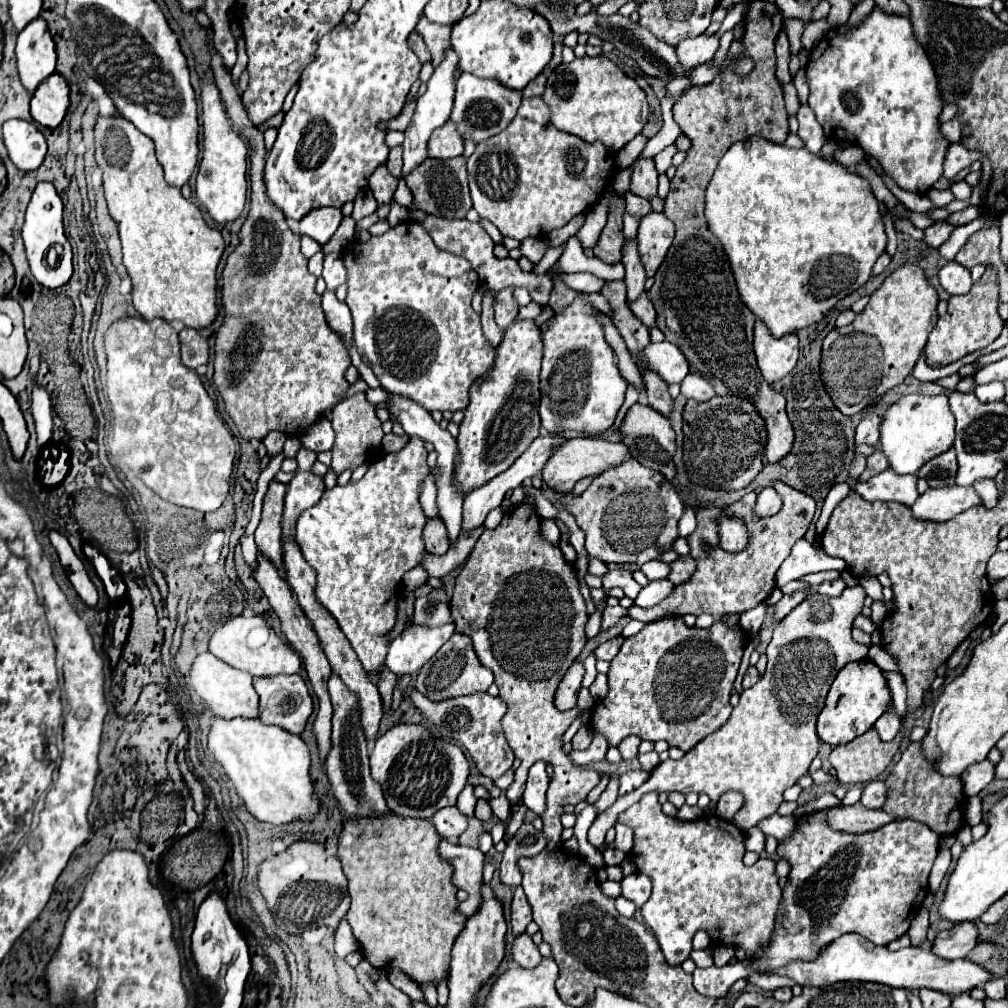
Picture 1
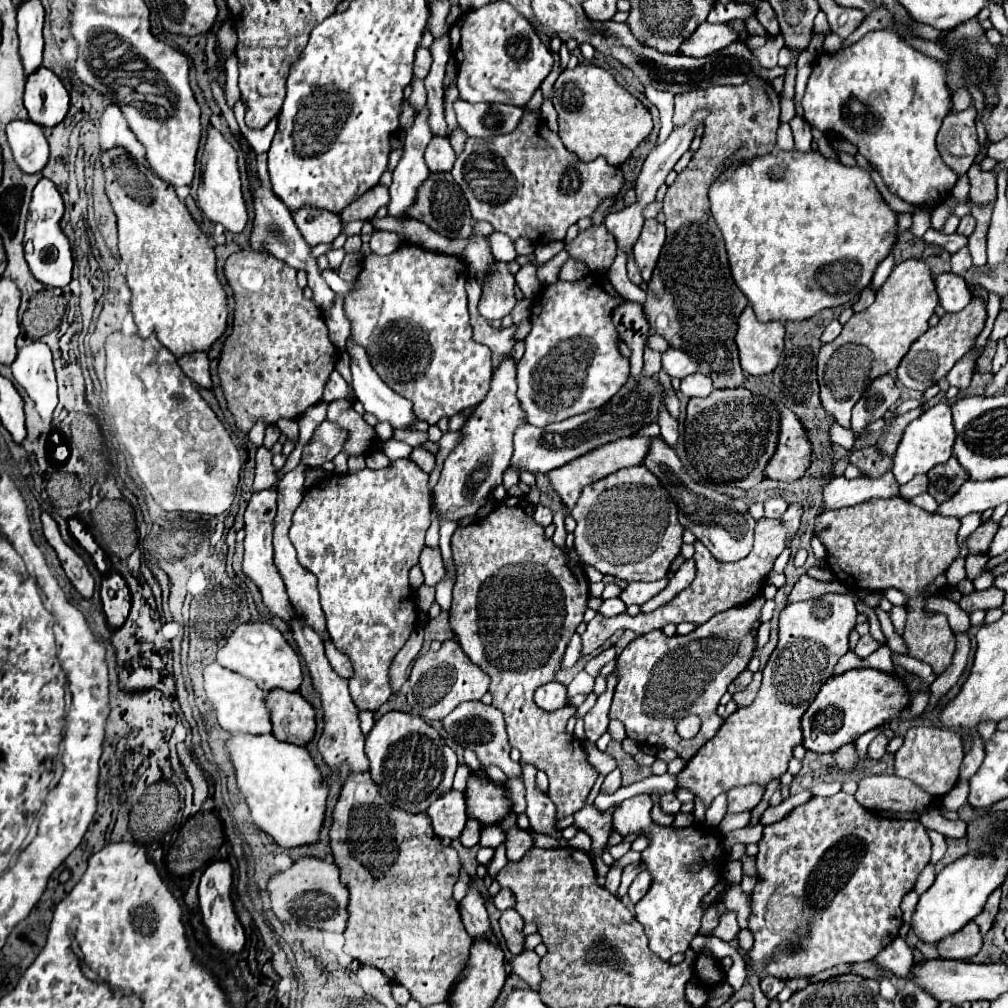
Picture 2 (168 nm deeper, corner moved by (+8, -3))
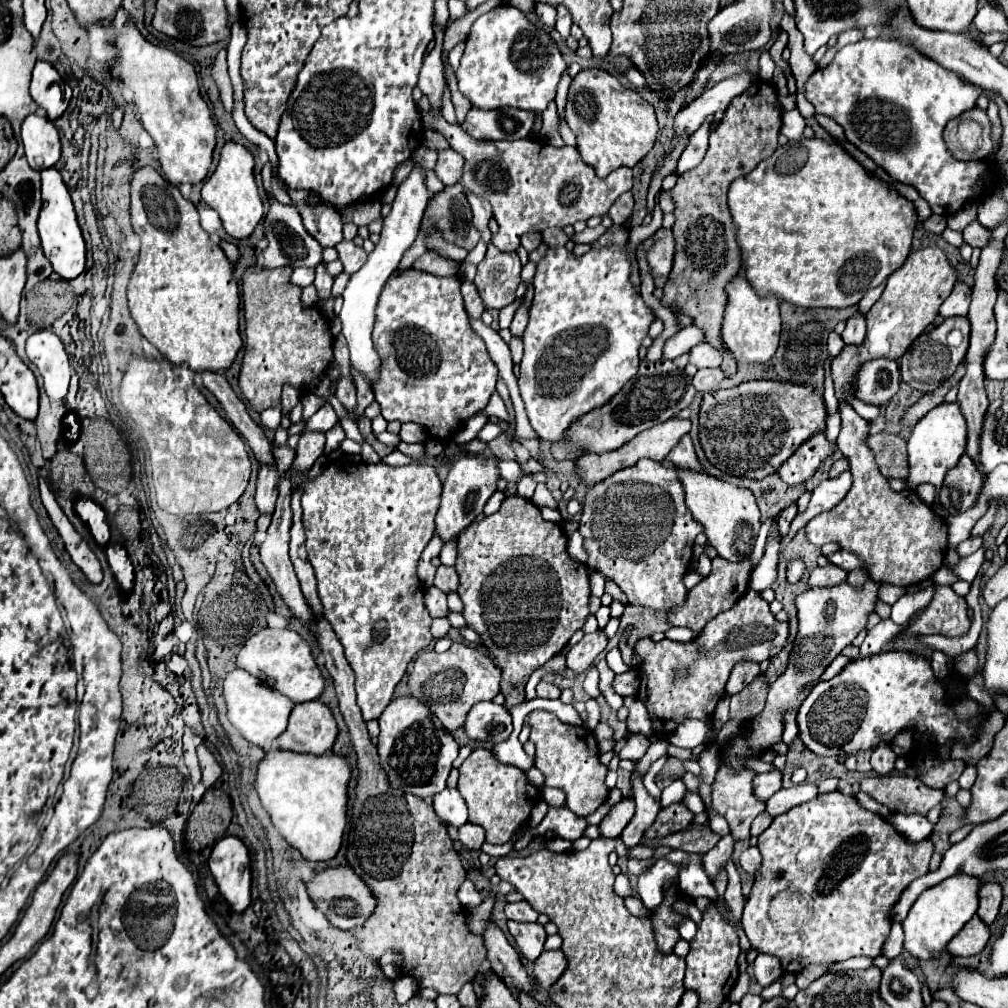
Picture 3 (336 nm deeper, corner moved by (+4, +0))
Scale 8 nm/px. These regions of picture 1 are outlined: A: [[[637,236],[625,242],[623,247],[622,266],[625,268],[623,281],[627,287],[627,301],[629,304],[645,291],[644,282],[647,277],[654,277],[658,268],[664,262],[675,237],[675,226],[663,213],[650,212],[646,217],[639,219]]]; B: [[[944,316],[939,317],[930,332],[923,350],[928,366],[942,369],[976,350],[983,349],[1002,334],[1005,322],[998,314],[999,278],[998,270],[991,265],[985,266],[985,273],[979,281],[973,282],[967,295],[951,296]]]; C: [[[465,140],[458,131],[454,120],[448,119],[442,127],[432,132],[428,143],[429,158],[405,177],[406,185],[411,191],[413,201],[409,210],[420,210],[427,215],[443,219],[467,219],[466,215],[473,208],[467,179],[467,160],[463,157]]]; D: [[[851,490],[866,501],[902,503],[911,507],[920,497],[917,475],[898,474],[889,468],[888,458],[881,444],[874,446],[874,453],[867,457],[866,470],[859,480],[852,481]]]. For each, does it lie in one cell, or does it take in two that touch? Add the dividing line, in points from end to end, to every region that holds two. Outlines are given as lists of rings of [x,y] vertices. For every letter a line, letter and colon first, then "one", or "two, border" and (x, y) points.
A: two, border (636, 237), (639, 259), (647, 276)
B: one
C: two, border (462, 156), (459, 155), (446, 159), (429, 158)
D: two, border (889, 468), (874, 474), (866, 480), (859, 480)

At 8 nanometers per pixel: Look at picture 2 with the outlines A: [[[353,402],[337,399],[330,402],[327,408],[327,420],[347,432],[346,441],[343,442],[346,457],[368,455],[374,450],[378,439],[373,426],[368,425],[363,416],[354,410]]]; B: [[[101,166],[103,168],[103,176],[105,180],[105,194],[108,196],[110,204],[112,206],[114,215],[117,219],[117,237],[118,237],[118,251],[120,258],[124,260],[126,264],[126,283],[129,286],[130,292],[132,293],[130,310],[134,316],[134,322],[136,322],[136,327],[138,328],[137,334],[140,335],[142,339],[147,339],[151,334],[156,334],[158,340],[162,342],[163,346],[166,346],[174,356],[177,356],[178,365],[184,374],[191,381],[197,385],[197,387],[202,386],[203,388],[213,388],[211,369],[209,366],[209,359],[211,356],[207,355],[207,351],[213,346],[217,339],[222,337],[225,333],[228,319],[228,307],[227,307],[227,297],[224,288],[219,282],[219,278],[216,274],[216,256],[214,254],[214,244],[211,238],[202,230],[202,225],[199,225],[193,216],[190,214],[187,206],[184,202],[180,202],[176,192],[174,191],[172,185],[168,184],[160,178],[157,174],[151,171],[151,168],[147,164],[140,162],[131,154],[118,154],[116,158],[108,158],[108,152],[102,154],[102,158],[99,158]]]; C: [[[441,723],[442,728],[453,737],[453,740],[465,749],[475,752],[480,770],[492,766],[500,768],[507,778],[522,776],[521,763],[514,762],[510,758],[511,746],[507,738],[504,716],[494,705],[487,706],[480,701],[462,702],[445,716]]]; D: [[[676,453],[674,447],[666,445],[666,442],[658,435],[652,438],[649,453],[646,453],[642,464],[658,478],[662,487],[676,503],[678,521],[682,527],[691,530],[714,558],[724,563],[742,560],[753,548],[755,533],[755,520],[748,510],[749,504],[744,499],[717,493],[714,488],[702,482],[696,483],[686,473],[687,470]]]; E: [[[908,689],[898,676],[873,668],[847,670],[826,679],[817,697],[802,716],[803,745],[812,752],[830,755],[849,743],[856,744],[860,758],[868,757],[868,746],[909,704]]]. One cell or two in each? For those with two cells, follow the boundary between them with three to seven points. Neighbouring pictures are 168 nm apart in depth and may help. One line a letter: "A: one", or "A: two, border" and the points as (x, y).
A: one
B: two, border (206, 353), (202, 350), (195, 350), (177, 357)
C: one
D: one
E: two, border (889, 724), (884, 722), (872, 727), (853, 742)

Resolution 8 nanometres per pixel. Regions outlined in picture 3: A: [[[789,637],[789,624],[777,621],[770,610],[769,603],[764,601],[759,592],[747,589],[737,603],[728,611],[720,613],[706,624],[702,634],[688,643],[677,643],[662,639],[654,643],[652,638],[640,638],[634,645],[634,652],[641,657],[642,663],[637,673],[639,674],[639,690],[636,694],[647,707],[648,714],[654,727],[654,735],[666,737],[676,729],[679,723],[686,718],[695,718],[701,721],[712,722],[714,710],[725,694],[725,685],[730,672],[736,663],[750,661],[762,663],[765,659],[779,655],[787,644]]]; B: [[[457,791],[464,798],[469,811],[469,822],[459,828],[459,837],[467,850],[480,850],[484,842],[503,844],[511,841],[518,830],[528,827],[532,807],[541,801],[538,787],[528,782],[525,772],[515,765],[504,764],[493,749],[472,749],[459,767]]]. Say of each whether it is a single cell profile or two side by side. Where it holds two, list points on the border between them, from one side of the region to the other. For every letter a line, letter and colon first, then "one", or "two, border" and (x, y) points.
A: one
B: two, border (468, 822), (478, 824), (484, 830), (486, 841)

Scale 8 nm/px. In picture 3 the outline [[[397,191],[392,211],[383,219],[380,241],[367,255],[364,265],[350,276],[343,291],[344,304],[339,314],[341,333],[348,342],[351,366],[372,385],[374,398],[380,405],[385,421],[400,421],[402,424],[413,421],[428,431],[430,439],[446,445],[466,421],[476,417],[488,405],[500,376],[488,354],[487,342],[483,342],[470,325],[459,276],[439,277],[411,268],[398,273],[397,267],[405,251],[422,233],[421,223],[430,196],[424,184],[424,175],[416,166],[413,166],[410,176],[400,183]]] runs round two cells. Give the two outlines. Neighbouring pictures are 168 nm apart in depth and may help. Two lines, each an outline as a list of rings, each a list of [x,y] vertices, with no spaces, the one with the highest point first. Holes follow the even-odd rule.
[[[413,166],[410,176],[402,181],[397,188],[396,198],[392,203],[392,211],[383,219],[383,229],[380,232],[380,241],[376,243],[374,250],[367,255],[366,262],[356,273],[350,276],[348,284],[343,291],[344,304],[339,314],[342,332],[350,351],[351,366],[367,378],[369,384],[377,379],[380,359],[374,350],[372,332],[376,319],[376,306],[379,295],[383,293],[389,277],[397,271],[397,267],[407,249],[414,244],[417,235],[422,233],[421,223],[425,218],[425,210],[429,202],[429,193],[424,184],[424,175],[419,167]]]
[[[411,268],[394,272],[379,295],[372,332],[374,350],[380,359],[378,377],[372,388],[381,416],[387,422],[418,423],[428,431],[430,439],[444,445],[453,440],[466,421],[476,417],[488,405],[500,378],[498,368],[488,354],[487,342],[483,342],[470,325],[460,284],[459,276],[439,277]]]

